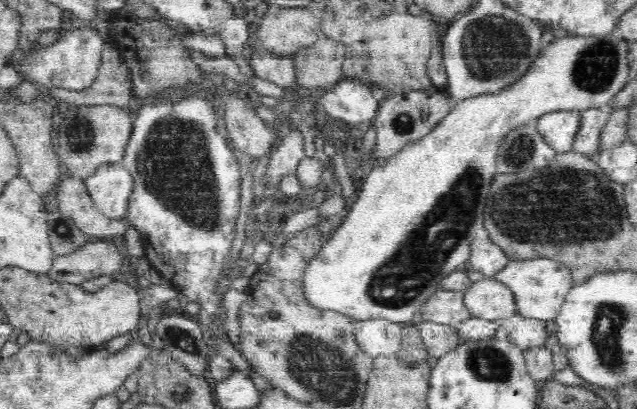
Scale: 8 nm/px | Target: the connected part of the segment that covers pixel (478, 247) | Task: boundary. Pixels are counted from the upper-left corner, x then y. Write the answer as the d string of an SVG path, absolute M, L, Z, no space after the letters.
M474 240L471 244L469 257L472 269L480 271L484 276L492 278L498 271L508 265L510 259L504 250L492 241Z

